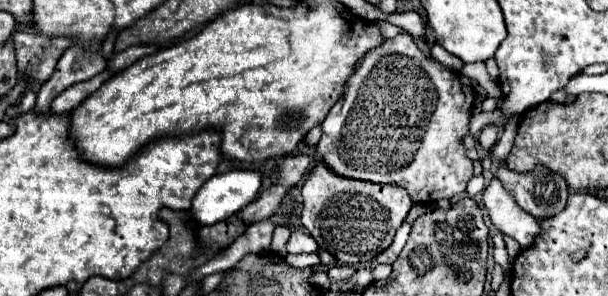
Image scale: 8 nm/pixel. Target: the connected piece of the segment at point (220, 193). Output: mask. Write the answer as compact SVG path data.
M228 171L222 175L214 175L194 195L190 215L192 215L192 219L196 217L196 223L200 223L200 225L214 225L214 223L234 215L236 211L244 209L248 203L252 203L256 199L260 185L262 185L262 175L258 171Z

